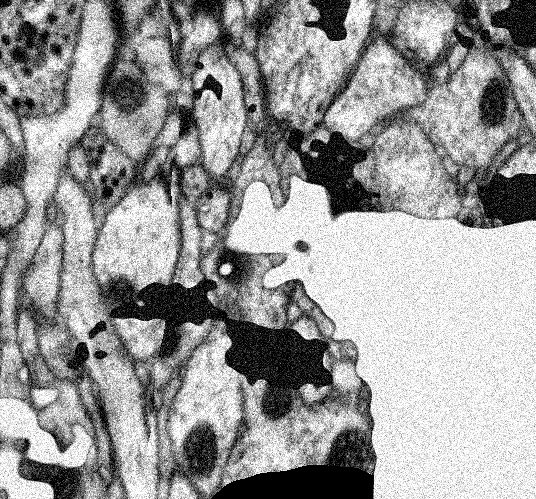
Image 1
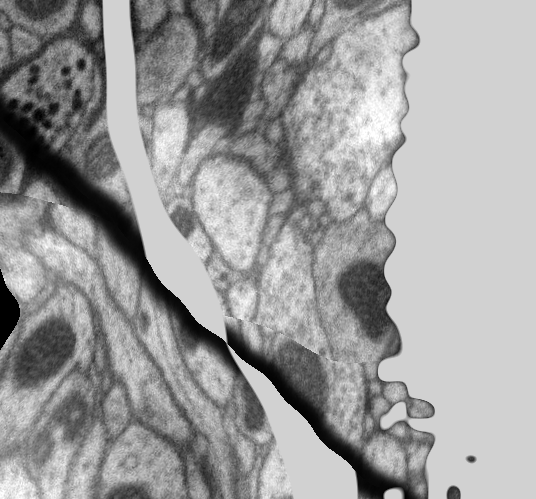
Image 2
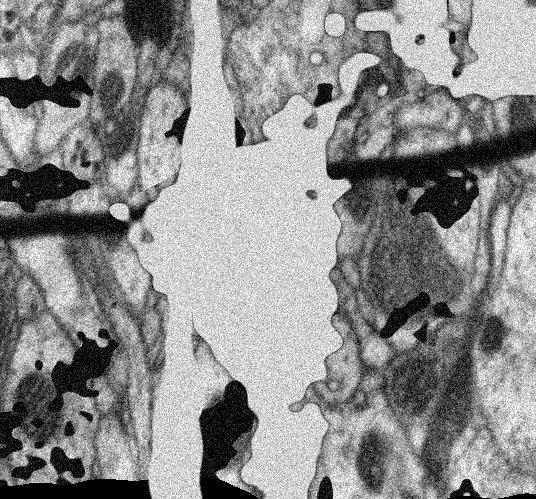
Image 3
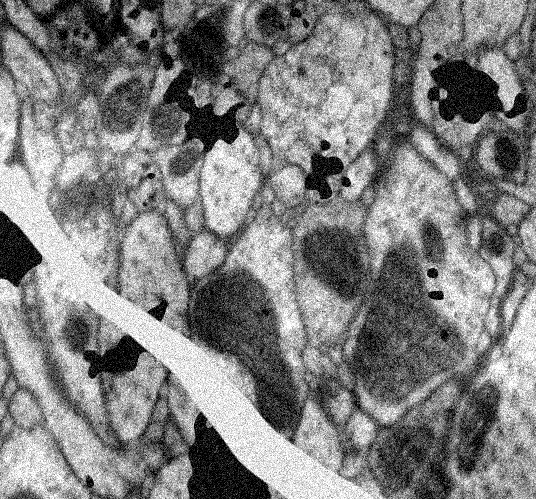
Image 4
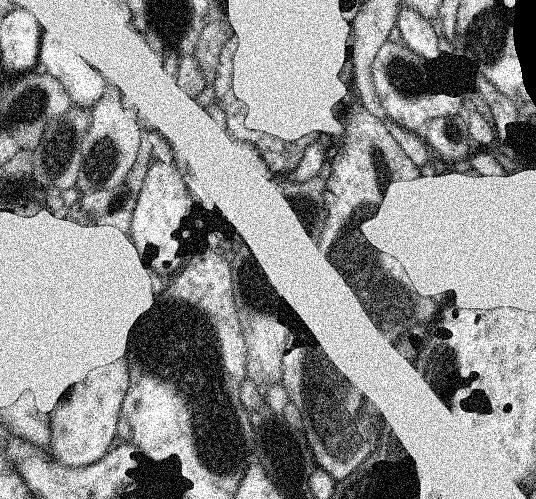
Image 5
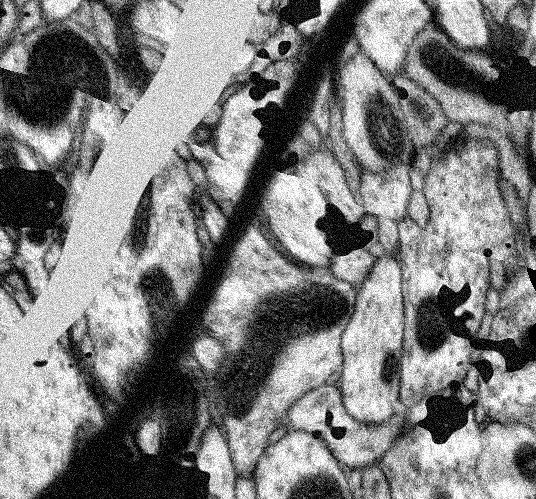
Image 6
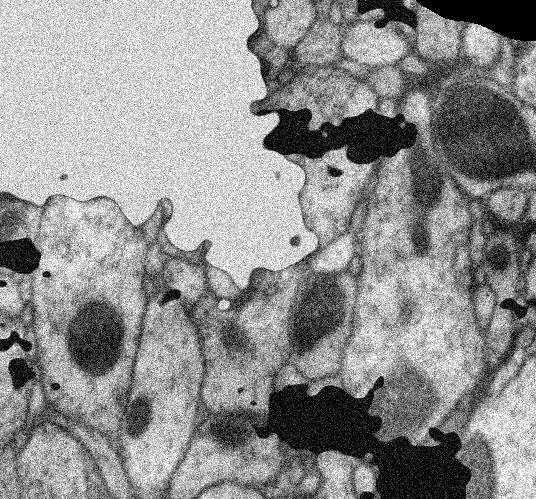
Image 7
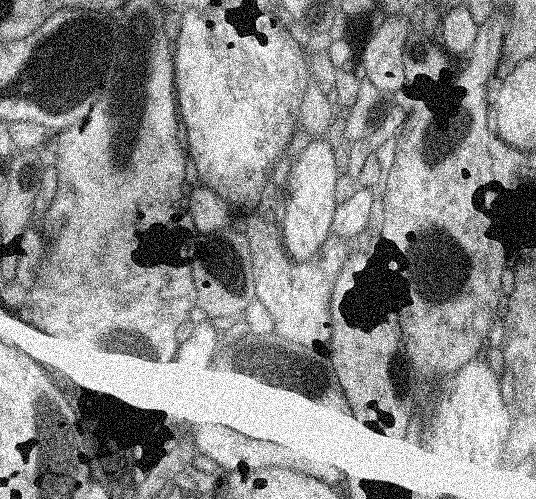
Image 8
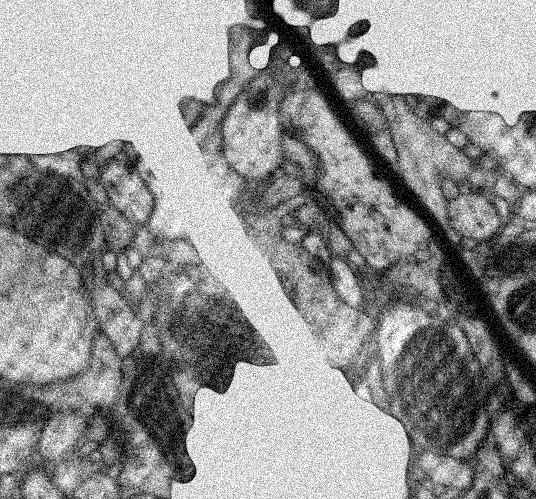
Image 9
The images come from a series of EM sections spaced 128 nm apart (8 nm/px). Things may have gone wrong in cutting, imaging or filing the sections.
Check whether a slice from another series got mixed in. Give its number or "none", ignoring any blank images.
9

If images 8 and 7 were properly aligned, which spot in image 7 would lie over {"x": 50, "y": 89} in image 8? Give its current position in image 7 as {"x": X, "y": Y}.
{"x": 486, "y": 156}

